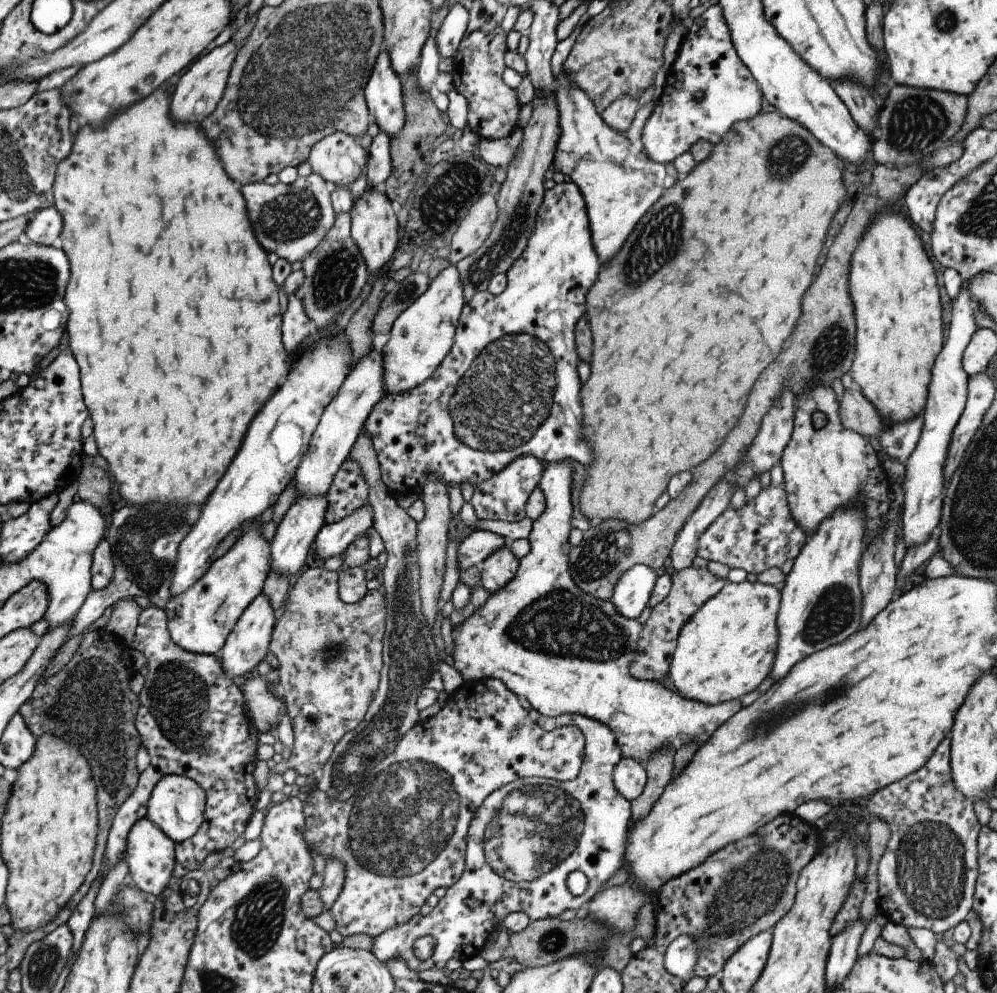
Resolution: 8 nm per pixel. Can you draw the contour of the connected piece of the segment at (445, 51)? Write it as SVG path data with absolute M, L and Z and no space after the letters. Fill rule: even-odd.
M454 2L449 7L435 35L441 58L452 58L455 54L468 21L468 12L462 4Z

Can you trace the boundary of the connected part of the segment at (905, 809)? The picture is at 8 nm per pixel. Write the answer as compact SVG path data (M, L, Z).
M947 736L941 739L941 742L935 747L933 754L927 759L927 762L925 762L923 766L920 766L917 770L906 774L903 778L893 781L887 786L875 791L873 796L869 798L867 810L869 810L870 816L877 815L877 817L883 820L883 822L886 822L890 830L885 850L878 860L876 868L878 880L877 910L882 910L882 913L888 918L888 922L893 921L894 923L905 927L924 928L931 930L931 932L934 932L935 934L939 934L939 932L951 932L951 928L953 928L957 923L967 919L967 912L972 908L974 884L976 883L978 875L976 838L981 826L979 821L976 819L972 807L972 800L954 789L950 773L950 737Z

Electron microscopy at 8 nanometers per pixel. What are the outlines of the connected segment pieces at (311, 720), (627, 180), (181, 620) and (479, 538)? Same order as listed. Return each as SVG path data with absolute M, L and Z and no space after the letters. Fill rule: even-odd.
M307 567L292 582L284 600L283 613L274 621L268 650L278 659L277 678L284 689L284 708L289 716L294 746L287 761L275 764L271 773L280 775L292 768L297 775L315 776L332 753L342 734L357 726L377 690L382 667L382 638L384 635L385 601L376 590L370 590L354 603L343 603L336 588L336 571Z
M563 70L554 78L553 83L552 93L558 110L560 129L552 160L552 169L567 174L581 191L589 223L591 242L599 264L602 265L604 262L608 262L611 256L621 248L629 232L633 230L641 216L661 196L661 190L663 190L663 178L666 174L663 164L650 161L645 156L640 139L642 126L650 115L654 104L650 101L647 105L636 110L634 119L625 132L615 132L601 120L600 113L597 112L593 101L585 94L585 91L581 90L581 87L578 87L573 81L570 81Z
M251 519L241 523L242 533L184 593L169 597L164 606L170 639L184 651L218 654L243 609L262 592L270 570L270 542L261 537L261 525Z
M473 531L459 543L456 550L456 562L458 571L464 571L469 567L479 566L484 558L487 558L494 550L508 545L504 538L489 531Z

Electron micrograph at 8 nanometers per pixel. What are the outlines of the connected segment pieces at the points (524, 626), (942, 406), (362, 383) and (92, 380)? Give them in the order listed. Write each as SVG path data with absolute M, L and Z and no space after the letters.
M550 461L548 466L542 472L540 480L538 481L538 487L544 494L545 506L543 512L532 521L532 527L528 534L528 543L530 549L528 553L518 560L518 569L515 571L513 578L509 579L509 582L505 586L502 586L499 590L489 593L489 596L485 599L485 602L481 606L478 606L470 616L464 619L464 621L458 623L452 628L452 641L453 651L450 656L452 658L453 668L461 675L464 681L483 680L483 679L497 679L501 680L503 684L517 696L523 696L532 708L534 708L540 715L546 717L556 717L562 714L580 714L599 722L605 723L609 730L612 730L616 743L620 746L621 757L631 757L644 768L646 760L650 757L650 754L657 749L673 749L676 750L681 745L687 742L695 742L697 746L703 744L718 726L721 726L723 722L727 721L729 717L732 717L739 709L741 709L741 703L739 699L733 699L724 703L717 703L714 705L705 704L679 696L677 692L667 686L661 686L657 679L636 679L628 673L628 666L632 656L634 654L634 648L636 647L638 634L641 632L641 625L635 622L635 619L623 618L614 608L611 602L602 601L590 596L590 594L584 593L571 578L568 571L568 552L570 549L567 543L567 534L569 529L572 528L570 520L572 519L573 506L571 505L571 496L569 495L569 488L571 488L571 464L567 464L563 461Z
M966 280L962 282L957 298L952 301L951 318L947 340L935 357L930 370L930 381L927 387L926 403L922 408L922 429L913 452L904 464L902 480L903 502L901 514L901 540L907 549L918 547L936 535L942 498L944 492L944 460L949 439L963 412L966 401L966 386L969 374L961 366L961 357L976 326L971 315L977 306L966 293Z
M379 346L357 359L334 394L331 402L325 406L319 422L313 431L305 454L301 457L294 472L296 496L326 494L333 475L339 470L348 457L356 438L362 430L365 419L373 407L385 396L384 370L382 369L382 354Z
M173 80L161 84L141 102L135 102L129 108L113 114L109 122L102 124L103 128L91 128L83 124L79 126L71 138L69 152L57 163L52 182L52 206L62 218L56 245L71 264L71 278L63 295L63 302L69 308L69 318L65 324L68 349L79 366L80 391L92 422L93 440L119 484L121 498L125 498L129 504L143 504L157 498L159 502L171 500L203 506L207 494L211 494L215 488L217 478L223 476L225 468L233 460L251 418L273 394L289 362L279 332L279 287L271 280L271 266L265 258L263 248L253 238L243 196L223 172L223 166L213 152L213 146L205 138L205 133L199 130L199 124L173 122L169 118L167 110L171 94L167 92L172 92L172 84L169 82L172 83Z

